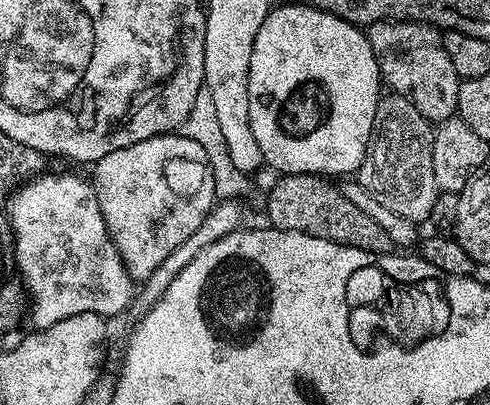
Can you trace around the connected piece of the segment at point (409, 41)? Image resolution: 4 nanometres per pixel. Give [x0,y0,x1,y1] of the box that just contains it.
[367,21,461,125]

